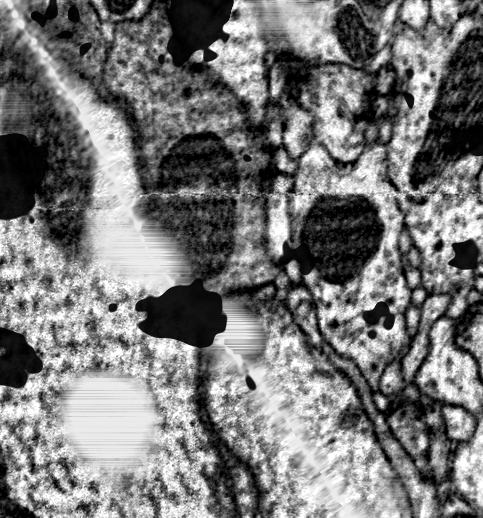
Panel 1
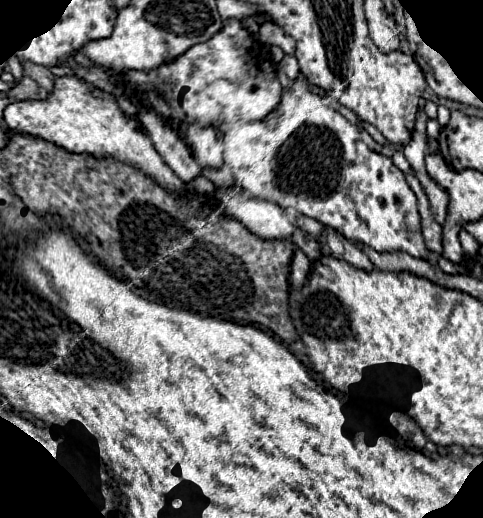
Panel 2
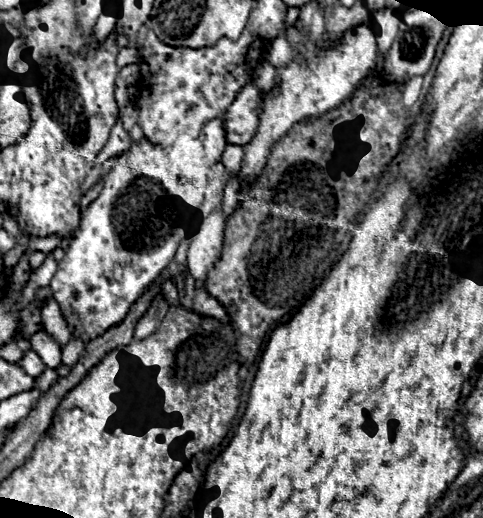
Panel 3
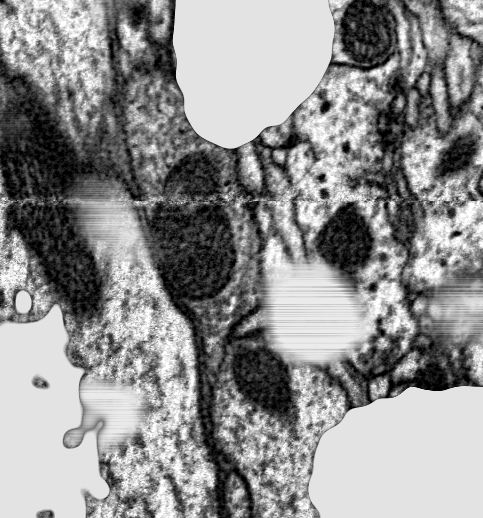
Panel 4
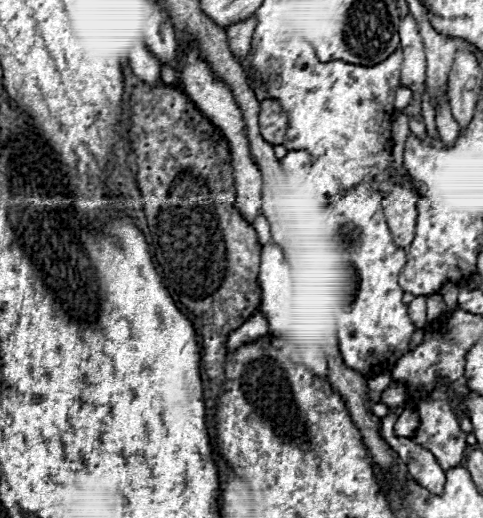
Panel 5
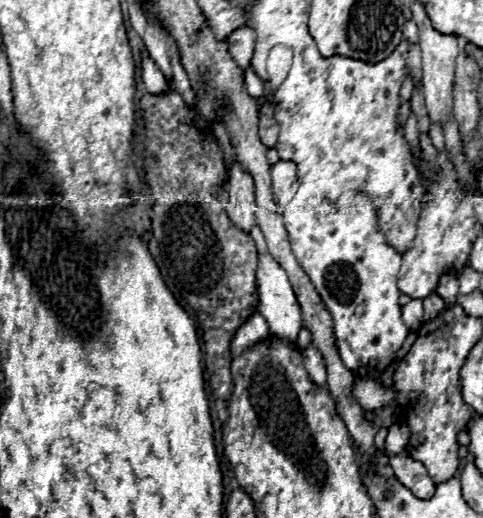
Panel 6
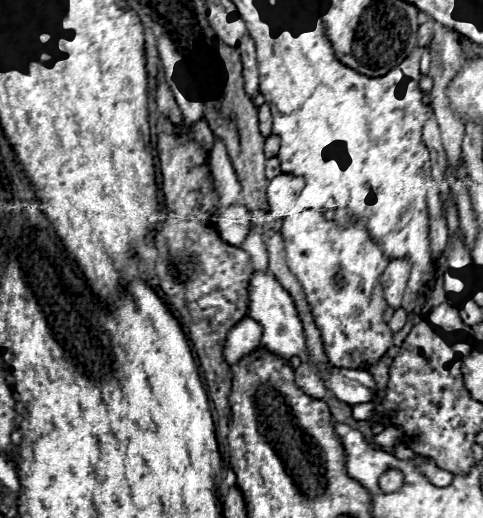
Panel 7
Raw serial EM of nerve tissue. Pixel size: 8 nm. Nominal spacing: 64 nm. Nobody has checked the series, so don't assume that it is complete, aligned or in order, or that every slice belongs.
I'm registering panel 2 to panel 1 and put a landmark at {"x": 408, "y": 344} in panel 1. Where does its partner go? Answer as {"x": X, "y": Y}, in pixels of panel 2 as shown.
{"x": 421, "y": 200}

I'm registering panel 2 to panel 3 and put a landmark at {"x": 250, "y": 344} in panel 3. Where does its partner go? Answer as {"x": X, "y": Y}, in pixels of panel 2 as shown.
{"x": 289, "y": 330}

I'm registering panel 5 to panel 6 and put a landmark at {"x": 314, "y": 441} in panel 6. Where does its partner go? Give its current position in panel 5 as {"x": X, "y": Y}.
{"x": 316, "y": 436}

